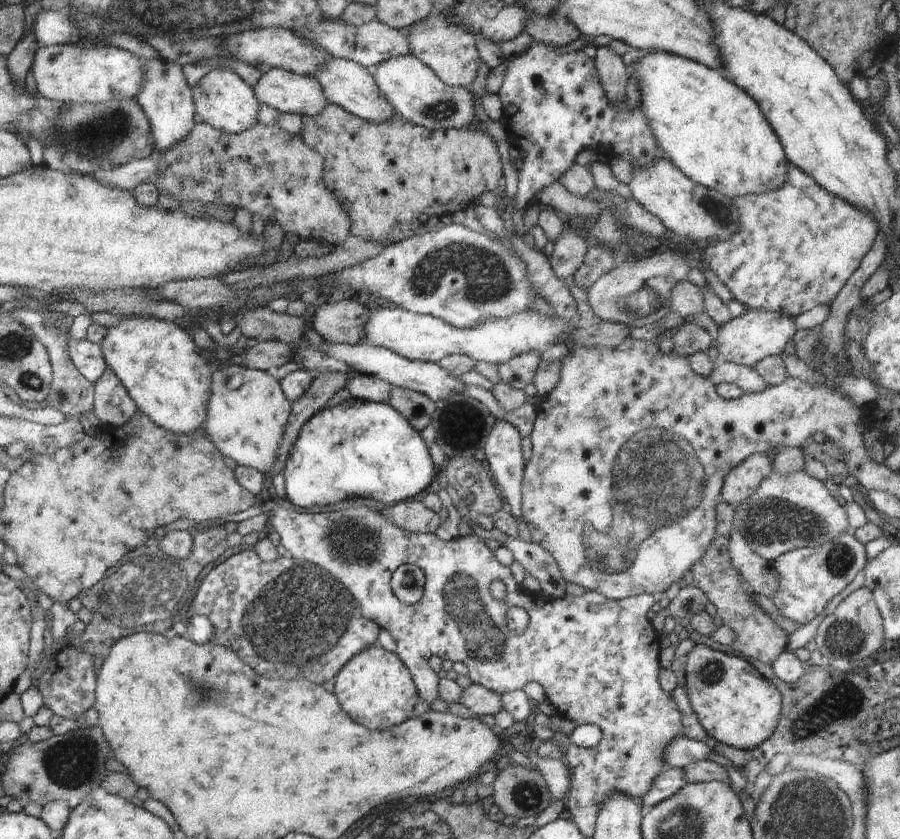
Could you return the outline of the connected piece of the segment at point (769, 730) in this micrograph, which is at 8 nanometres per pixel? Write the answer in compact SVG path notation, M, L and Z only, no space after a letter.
M703 644L696 645L686 655L682 684L686 686L700 726L715 741L749 751L774 734L781 717L782 699L772 682L760 673L746 660Z

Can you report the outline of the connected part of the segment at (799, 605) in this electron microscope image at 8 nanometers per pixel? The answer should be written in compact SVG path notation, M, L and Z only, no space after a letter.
M844 533L835 541L820 546L800 547L780 555L772 562L779 580L777 595L772 599L776 608L798 624L812 622L820 612L824 612L828 602L848 588L856 574L865 568L868 560L864 545L854 535Z

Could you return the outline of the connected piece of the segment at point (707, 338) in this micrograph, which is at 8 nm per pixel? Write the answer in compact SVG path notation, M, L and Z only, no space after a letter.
M687 320L673 337L674 346L672 351L681 355L703 353L714 345L709 332L691 320Z

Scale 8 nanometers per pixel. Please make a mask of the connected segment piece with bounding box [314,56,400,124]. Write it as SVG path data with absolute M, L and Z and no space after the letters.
M331 56L314 78L321 84L321 89L329 103L341 106L358 118L374 124L394 117L400 118L400 116L396 116L393 106L383 97L370 70L360 66L357 62Z

